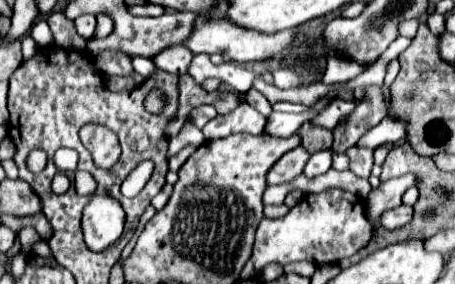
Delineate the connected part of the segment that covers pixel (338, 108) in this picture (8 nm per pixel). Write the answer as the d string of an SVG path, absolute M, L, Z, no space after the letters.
M360 87L355 90L356 92L353 101L343 101L343 99L335 99L335 101L331 101L331 103L323 109L323 113L319 113L317 117L313 117L309 123L315 123L315 125L319 125L319 127L327 127L329 131L333 131L333 129L337 127L339 117L349 115L349 113L355 109L354 101L362 98L364 89L365 87Z

